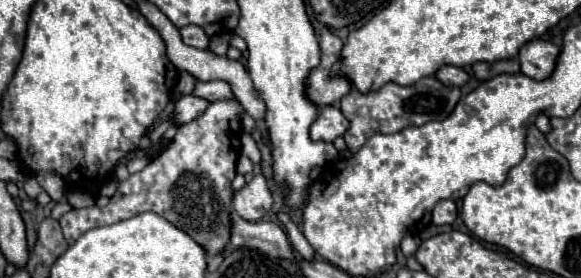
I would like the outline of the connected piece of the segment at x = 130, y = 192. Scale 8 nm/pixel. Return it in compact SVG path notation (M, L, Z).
M237 100L213 102L193 122L179 126L173 142L155 156L141 172L121 182L107 206L71 208L59 220L65 240L73 244L83 232L107 224L117 224L141 212L155 212L179 230L187 232L209 256L221 254L231 242L231 212L235 162L241 148L241 116L243 108Z

